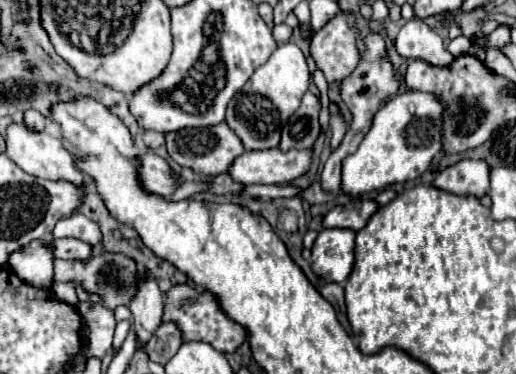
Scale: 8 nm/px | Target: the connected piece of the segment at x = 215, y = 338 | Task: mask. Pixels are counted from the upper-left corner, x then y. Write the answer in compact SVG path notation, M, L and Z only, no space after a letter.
M188 284L172 286L166 292L162 322L174 322L178 326L178 330L182 332L184 342L192 342L192 340L208 342L224 354L234 354L242 346L242 342L248 340L248 330L244 326L240 326L238 322L234 322L224 312L224 308L220 306L218 298L212 292L208 292L206 288L202 288L202 292L200 292L200 286L188 286Z

